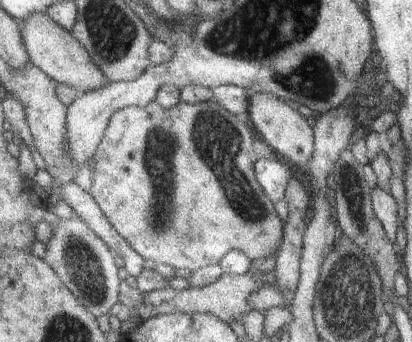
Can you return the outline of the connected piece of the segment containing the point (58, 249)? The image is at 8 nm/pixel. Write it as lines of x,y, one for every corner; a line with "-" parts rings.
71,208
72,213
66,218
59,218
51,224
54,237
46,244
44,259
50,264
61,280
71,289
75,298
93,314
109,316
111,308
119,302
119,286
123,272
115,264
115,254
110,246
98,235
93,227

